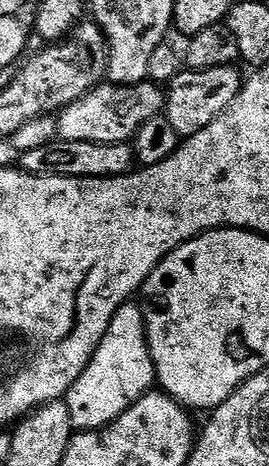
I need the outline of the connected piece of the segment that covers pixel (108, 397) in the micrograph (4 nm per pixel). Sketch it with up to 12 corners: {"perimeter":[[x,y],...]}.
{"perimeter":[[118,307],[66,400],[105,429],[156,385],[144,311]]}

